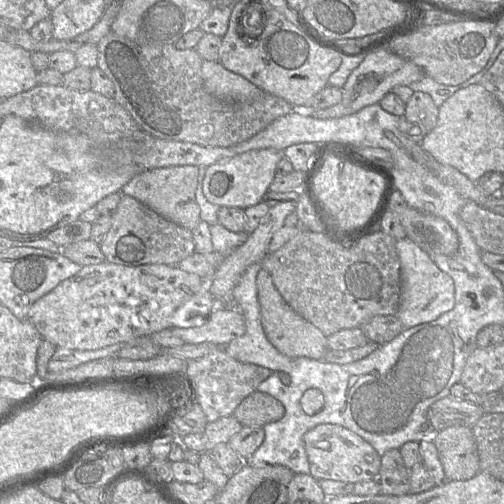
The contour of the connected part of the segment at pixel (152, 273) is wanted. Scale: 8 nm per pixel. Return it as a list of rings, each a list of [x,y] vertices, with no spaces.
[[[105,261],[84,266],[77,274],[60,282],[52,291],[32,305],[28,320],[43,339],[56,347],[71,350],[97,350],[139,337],[150,336],[167,328],[201,326],[208,321],[216,307],[217,302],[210,293],[207,283],[198,275],[183,271],[176,265],[124,266]]]

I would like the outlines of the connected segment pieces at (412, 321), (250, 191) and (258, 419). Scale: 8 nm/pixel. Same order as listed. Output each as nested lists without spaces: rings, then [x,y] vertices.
[[[408,237],[397,240],[396,250],[401,263],[401,295],[396,315],[404,328],[434,321],[452,310],[455,305],[455,285],[451,276],[439,269],[430,255]]]
[[[274,148],[250,150],[230,158],[224,158],[207,167],[203,180],[206,199],[219,206],[246,209],[261,202],[276,176],[276,168],[283,158],[283,150]]]
[[[254,391],[233,412],[243,427],[263,427],[280,420],[285,413],[282,403],[270,394]]]

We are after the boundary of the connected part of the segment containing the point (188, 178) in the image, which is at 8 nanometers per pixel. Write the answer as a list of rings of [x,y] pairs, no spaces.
[[[195,165],[168,166],[141,171],[121,189],[162,217],[192,231],[200,219],[200,207],[196,202],[199,167]]]

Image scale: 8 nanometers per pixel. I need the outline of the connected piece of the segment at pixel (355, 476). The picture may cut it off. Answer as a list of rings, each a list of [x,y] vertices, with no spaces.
[[[319,424],[303,436],[310,475],[316,480],[327,479],[357,483],[373,479],[381,469],[381,456],[362,437],[336,424]]]

